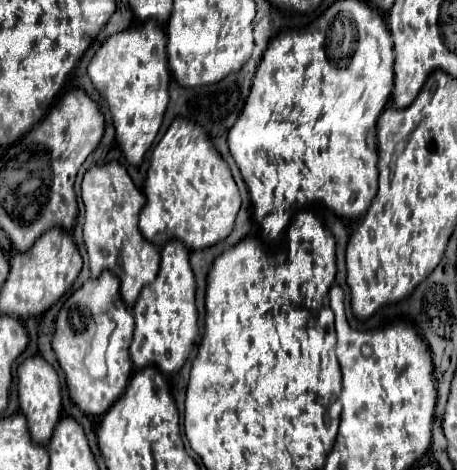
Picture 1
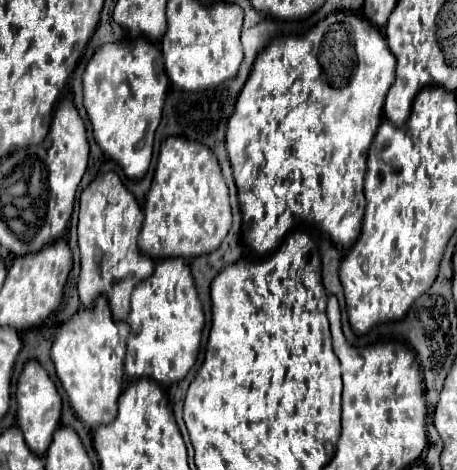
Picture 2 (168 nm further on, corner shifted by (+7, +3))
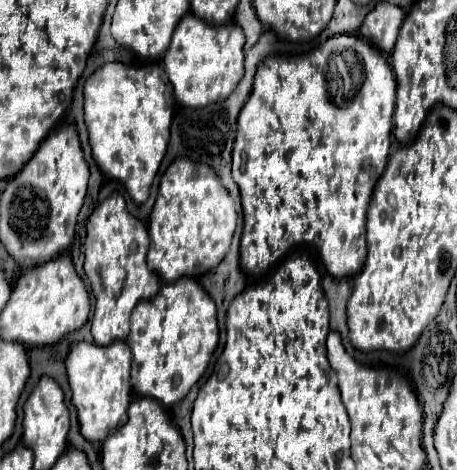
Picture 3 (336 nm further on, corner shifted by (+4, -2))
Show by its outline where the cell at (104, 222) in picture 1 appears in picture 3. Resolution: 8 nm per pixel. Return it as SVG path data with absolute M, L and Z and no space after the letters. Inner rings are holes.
M113 191L89 215L85 237L85 275L95 295L91 333L97 345L125 341L129 335L129 317L133 307L141 299L151 299L155 291L159 291L161 279L145 263L147 249L147 227L127 211L123 195L119 191Z

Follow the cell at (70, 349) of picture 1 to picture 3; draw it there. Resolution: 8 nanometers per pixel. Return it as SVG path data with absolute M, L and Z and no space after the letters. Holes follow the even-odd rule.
M115 341L107 347L95 343L75 343L65 359L67 379L73 393L73 405L79 413L81 435L87 441L103 441L117 425L123 425L127 419L127 407L131 405L133 391L129 383L131 367L131 349L125 341Z

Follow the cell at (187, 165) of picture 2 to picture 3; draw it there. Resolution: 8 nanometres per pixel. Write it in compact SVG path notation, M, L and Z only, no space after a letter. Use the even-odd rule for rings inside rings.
M175 159L159 183L159 193L155 207L149 215L149 251L147 251L147 265L149 269L157 271L161 281L171 283L179 277L201 277L205 271L217 267L229 251L231 237L237 223L237 211L231 193L223 187L219 175L211 171L211 167L203 167L203 163L195 163L191 159Z

